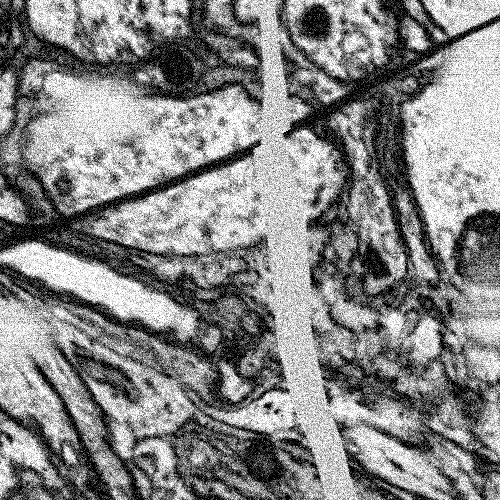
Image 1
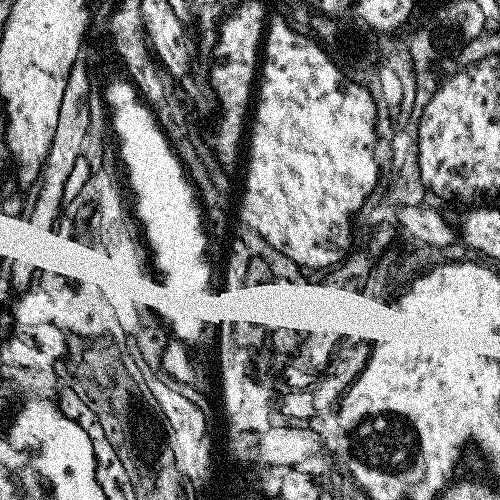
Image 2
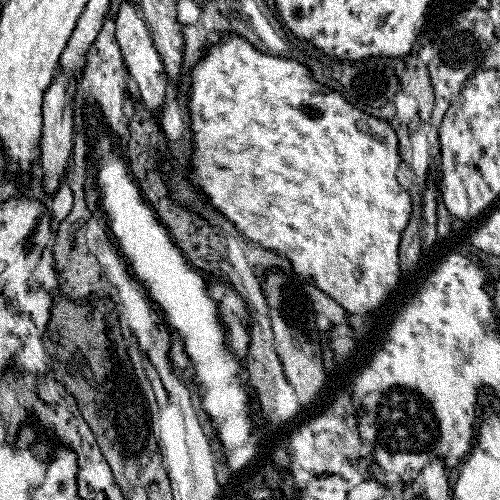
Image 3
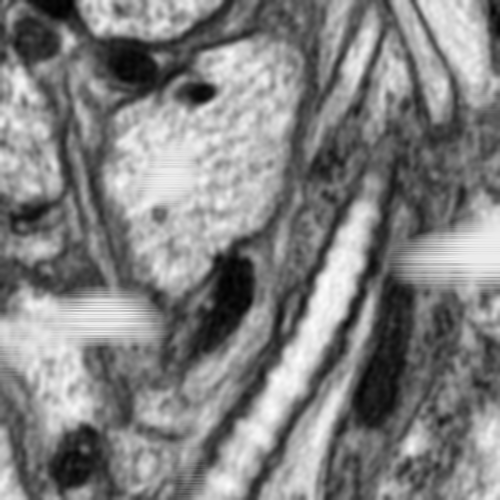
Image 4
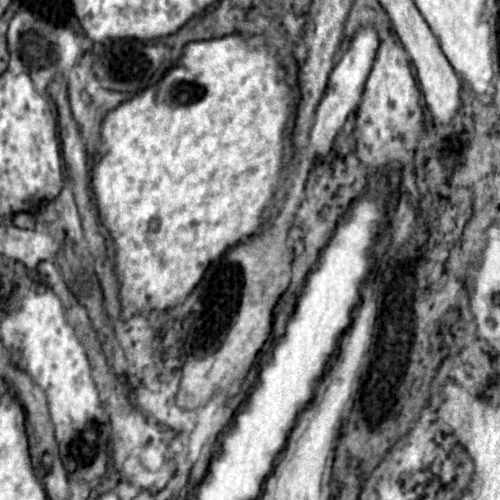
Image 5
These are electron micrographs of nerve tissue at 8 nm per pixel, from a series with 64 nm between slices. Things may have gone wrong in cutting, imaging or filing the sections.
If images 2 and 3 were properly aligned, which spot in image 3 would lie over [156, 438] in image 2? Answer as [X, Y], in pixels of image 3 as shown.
[141, 436]

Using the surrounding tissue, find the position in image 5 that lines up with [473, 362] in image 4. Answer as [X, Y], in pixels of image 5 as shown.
[476, 376]

